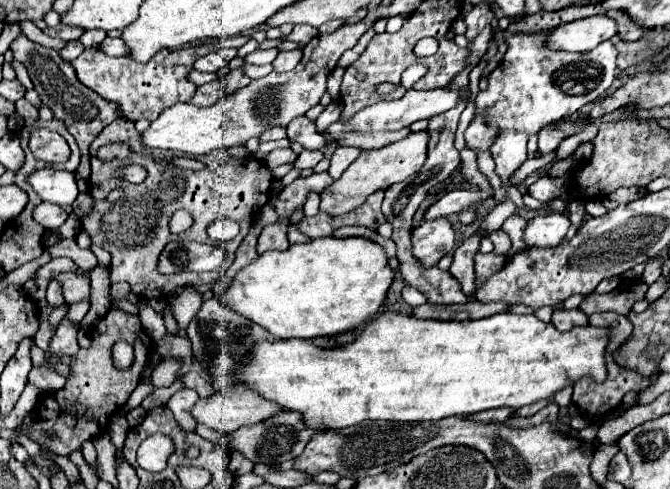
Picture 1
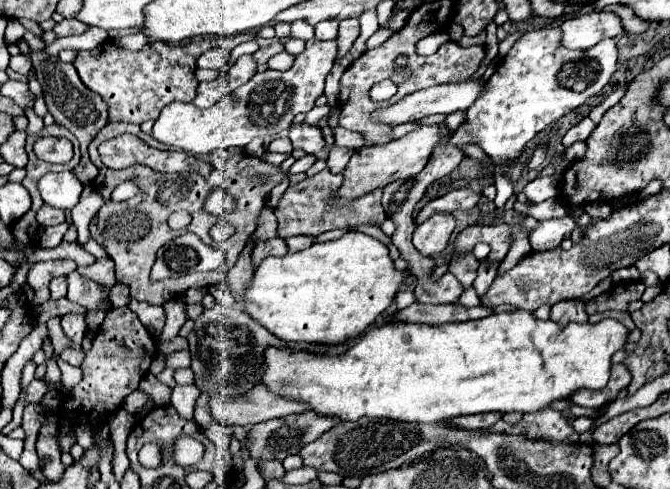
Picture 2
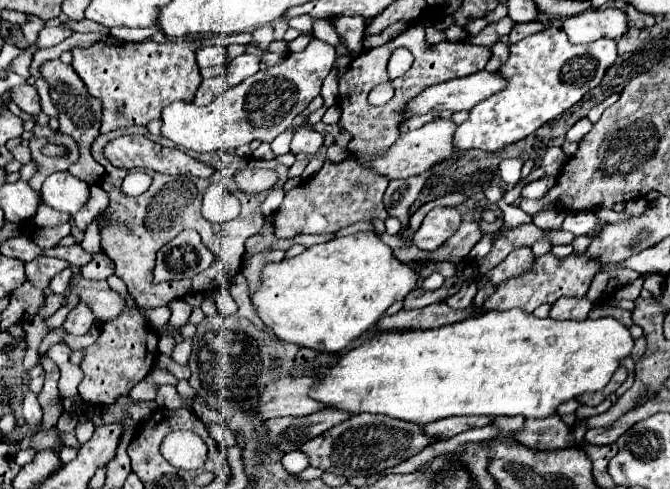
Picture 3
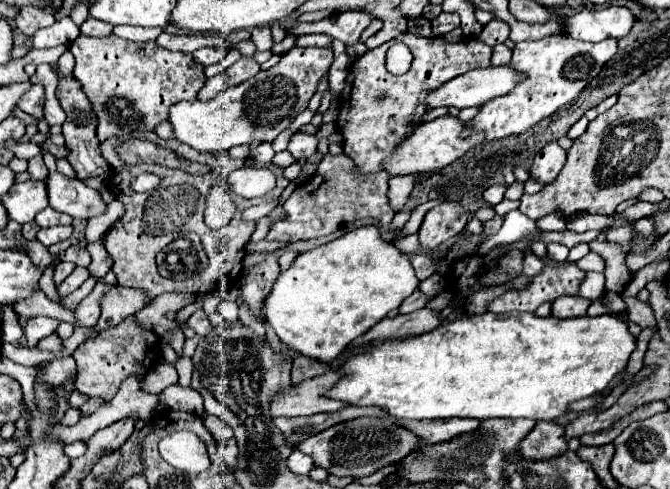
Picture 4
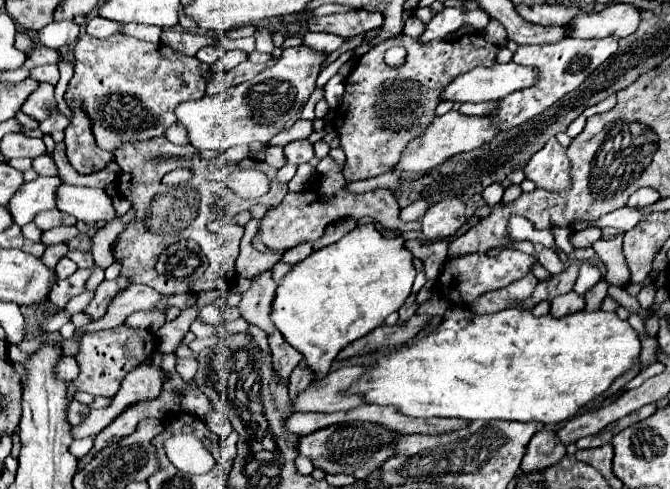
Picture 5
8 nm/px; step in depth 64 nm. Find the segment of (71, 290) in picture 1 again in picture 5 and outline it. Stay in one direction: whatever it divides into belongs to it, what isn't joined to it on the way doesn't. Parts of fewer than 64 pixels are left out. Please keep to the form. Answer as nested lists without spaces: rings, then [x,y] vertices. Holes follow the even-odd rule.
[[[132,284],[132,288],[126,288],[124,292],[120,292],[120,296],[116,296],[116,300],[112,300],[108,312],[100,320],[82,328],[80,332],[84,334],[88,330],[104,330],[120,326],[126,320],[126,316],[134,312],[154,312],[154,308],[158,308],[158,304],[164,298],[166,298],[164,294],[152,290],[146,284]]]

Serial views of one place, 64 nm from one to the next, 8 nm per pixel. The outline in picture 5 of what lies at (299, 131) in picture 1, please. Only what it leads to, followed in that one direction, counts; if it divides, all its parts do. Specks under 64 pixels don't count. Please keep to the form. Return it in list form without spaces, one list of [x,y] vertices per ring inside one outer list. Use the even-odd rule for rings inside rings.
[[[296,140],[284,146],[284,156],[288,164],[304,164],[314,158],[314,148],[308,140]]]

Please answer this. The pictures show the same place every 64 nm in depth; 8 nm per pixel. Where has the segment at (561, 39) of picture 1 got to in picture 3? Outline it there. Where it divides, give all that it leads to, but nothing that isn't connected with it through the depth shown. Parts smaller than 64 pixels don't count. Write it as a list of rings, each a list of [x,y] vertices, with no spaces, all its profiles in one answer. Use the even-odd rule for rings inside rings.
[[[588,8],[564,22],[564,32],[572,44],[588,44],[600,38],[620,38],[628,30],[628,16],[618,8]]]

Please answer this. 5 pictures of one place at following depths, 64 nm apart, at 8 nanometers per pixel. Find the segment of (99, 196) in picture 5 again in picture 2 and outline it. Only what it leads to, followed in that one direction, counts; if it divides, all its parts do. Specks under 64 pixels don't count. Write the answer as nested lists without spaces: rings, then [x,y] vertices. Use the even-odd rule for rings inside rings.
[[[50,172],[38,180],[42,200],[60,210],[72,210],[80,202],[82,182],[72,172]]]

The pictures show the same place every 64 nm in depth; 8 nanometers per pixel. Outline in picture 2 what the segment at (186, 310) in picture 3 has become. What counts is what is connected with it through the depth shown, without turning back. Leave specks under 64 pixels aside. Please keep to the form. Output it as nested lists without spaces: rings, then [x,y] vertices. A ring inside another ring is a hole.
[[[182,298],[170,300],[168,304],[164,304],[164,310],[166,310],[166,326],[158,336],[158,344],[166,344],[174,336],[178,336],[178,330],[186,322],[186,304]]]

